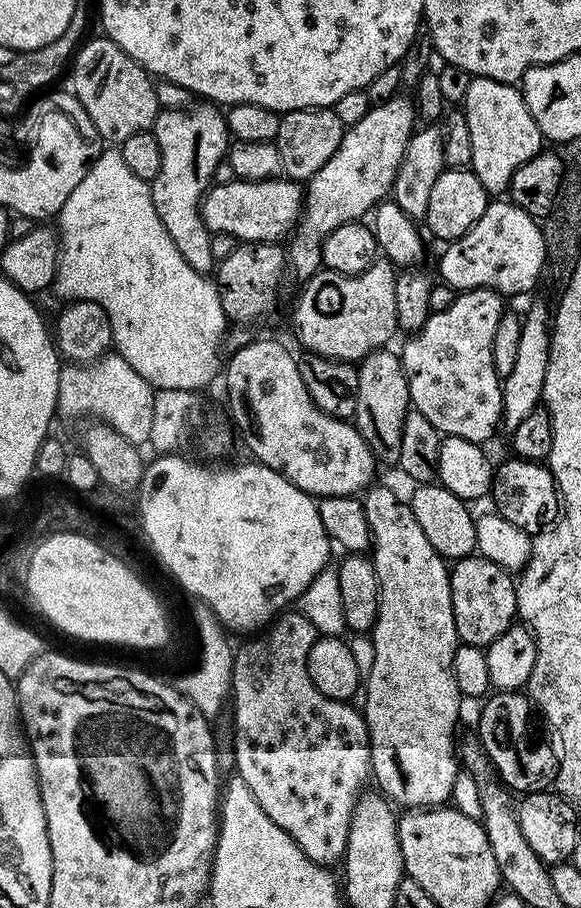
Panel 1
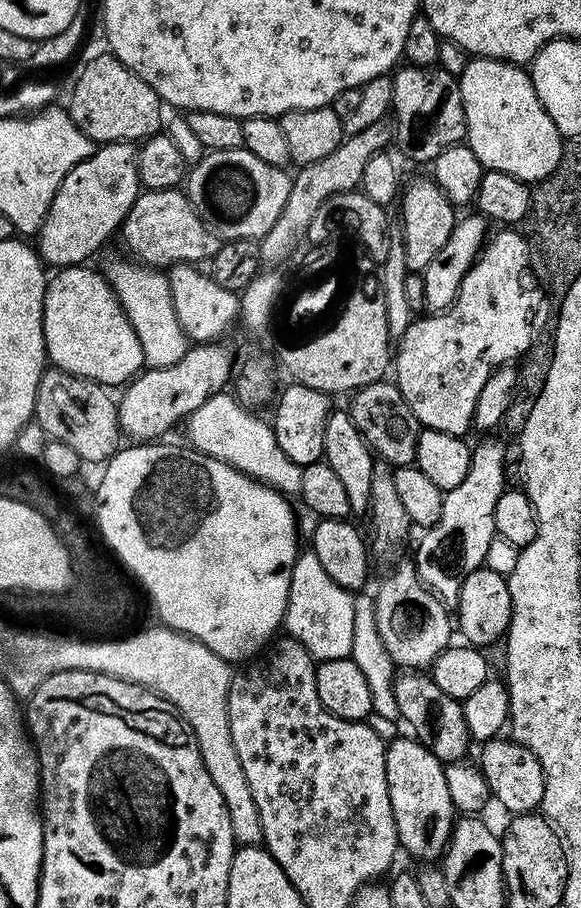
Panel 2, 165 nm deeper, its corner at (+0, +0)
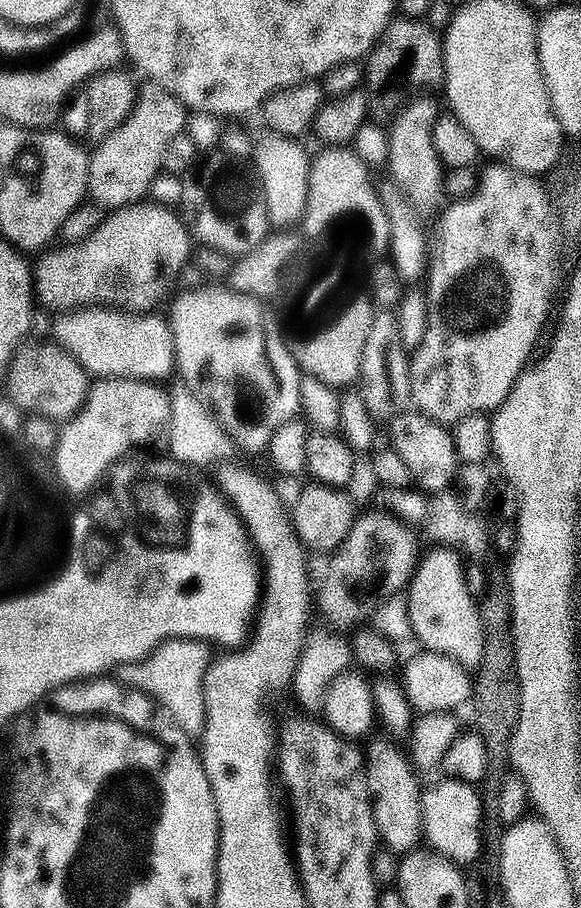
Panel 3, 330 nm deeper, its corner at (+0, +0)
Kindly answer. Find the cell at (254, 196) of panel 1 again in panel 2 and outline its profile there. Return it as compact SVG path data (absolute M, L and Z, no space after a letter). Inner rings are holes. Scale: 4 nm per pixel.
M167 188L166 190L144 190L134 202L134 206L128 212L122 225L122 237L124 244L129 248L131 255L137 261L146 266L171 266L173 264L196 264L204 260L211 261L214 254L218 254L222 243L221 237L217 236L211 228L205 224L192 203L188 201L187 195L180 188Z

